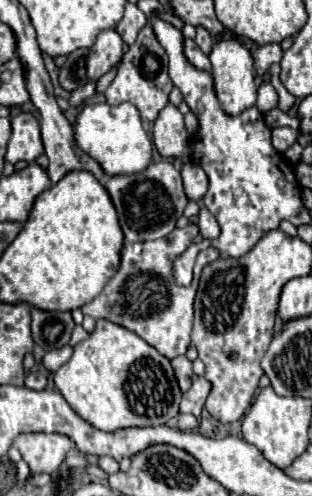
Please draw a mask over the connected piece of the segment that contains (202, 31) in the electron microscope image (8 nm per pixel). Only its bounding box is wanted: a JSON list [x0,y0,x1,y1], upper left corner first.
[194,28,214,54]

